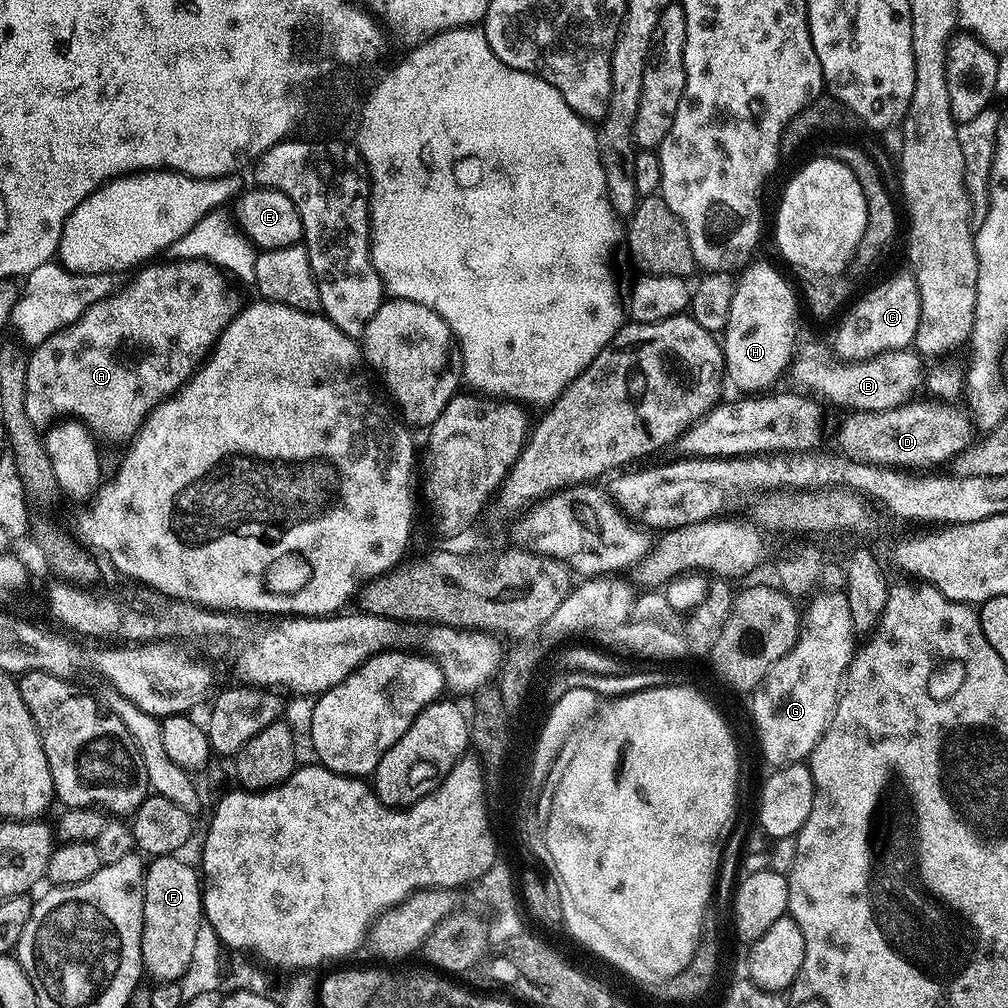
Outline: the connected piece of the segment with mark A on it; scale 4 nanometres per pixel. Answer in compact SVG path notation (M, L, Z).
M183 260L180 263L163 262L158 266L155 264L144 266L135 273L136 281L128 285L114 300L108 300L105 304L97 302L84 313L84 317L76 321L69 328L51 336L35 345L31 349L28 357L28 365L26 366L26 418L30 418L30 422L34 422L36 427L44 430L53 422L61 418L75 418L87 424L89 429L97 437L105 436L108 440L124 440L131 441L132 437L139 432L140 427L144 424L144 419L150 412L153 412L158 405L167 400L169 396L175 396L179 392L181 386L185 384L192 376L193 372L204 363L209 352L216 347L218 338L222 334L222 330L226 330L226 326L232 319L236 317L238 304L232 301L232 292L228 289L229 281L226 279L225 273L219 268L209 264L203 260Z

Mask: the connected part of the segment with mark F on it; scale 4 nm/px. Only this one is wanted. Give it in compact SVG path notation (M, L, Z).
M179 855L158 856L147 861L144 869L144 925L142 926L142 962L144 971L156 982L178 982L187 967L197 959L196 943L204 914L202 876Z

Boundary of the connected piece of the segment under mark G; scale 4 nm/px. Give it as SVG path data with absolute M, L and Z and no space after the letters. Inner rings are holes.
M843 591L819 592L808 602L808 609L803 609L800 622L800 636L796 645L789 650L766 674L760 687L751 693L752 724L756 727L756 736L760 739L760 752L764 760L773 769L784 768L788 764L799 764L811 757L814 746L824 737L828 723L836 713L836 701L840 698L844 673L852 661L852 635L854 629L850 622L850 602Z

